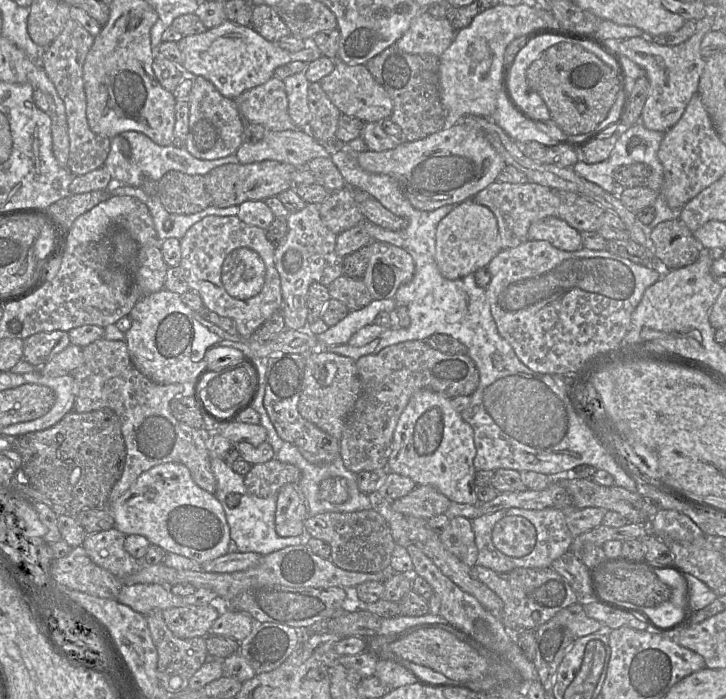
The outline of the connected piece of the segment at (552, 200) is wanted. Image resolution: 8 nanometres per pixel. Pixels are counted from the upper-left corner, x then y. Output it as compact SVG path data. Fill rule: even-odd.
M495 181L478 192L473 201L488 207L497 219L501 248L514 248L527 241L530 225L546 217L558 217L558 192L533 182L513 184Z

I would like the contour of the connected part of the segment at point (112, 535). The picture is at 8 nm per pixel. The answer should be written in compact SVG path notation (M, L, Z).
M113 527L109 530L87 535L81 546L93 563L111 572L118 579L122 579L134 571L137 571L143 561L135 559L125 550L125 538L125 534Z

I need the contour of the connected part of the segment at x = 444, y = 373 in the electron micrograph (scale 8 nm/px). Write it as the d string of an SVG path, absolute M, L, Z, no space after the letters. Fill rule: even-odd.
M411 340L383 348L378 353L362 356L357 362L361 393L348 417L340 440L344 465L353 473L387 469L394 431L410 398L420 390L441 393L449 399L471 396L479 384L479 370L468 354L447 354L432 348L426 341Z

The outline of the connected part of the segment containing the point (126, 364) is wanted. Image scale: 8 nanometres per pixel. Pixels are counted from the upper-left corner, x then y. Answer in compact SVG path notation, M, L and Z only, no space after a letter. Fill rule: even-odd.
M101 338L83 347L82 352L82 363L71 373L75 395L73 411L112 410L120 419L125 441L123 472L110 492L109 503L120 498L143 472L169 462L186 466L193 481L214 494L216 479L207 448L210 428L192 428L175 419L170 411L170 401L175 396L188 395L188 384L159 384L145 377L133 366L125 341Z

